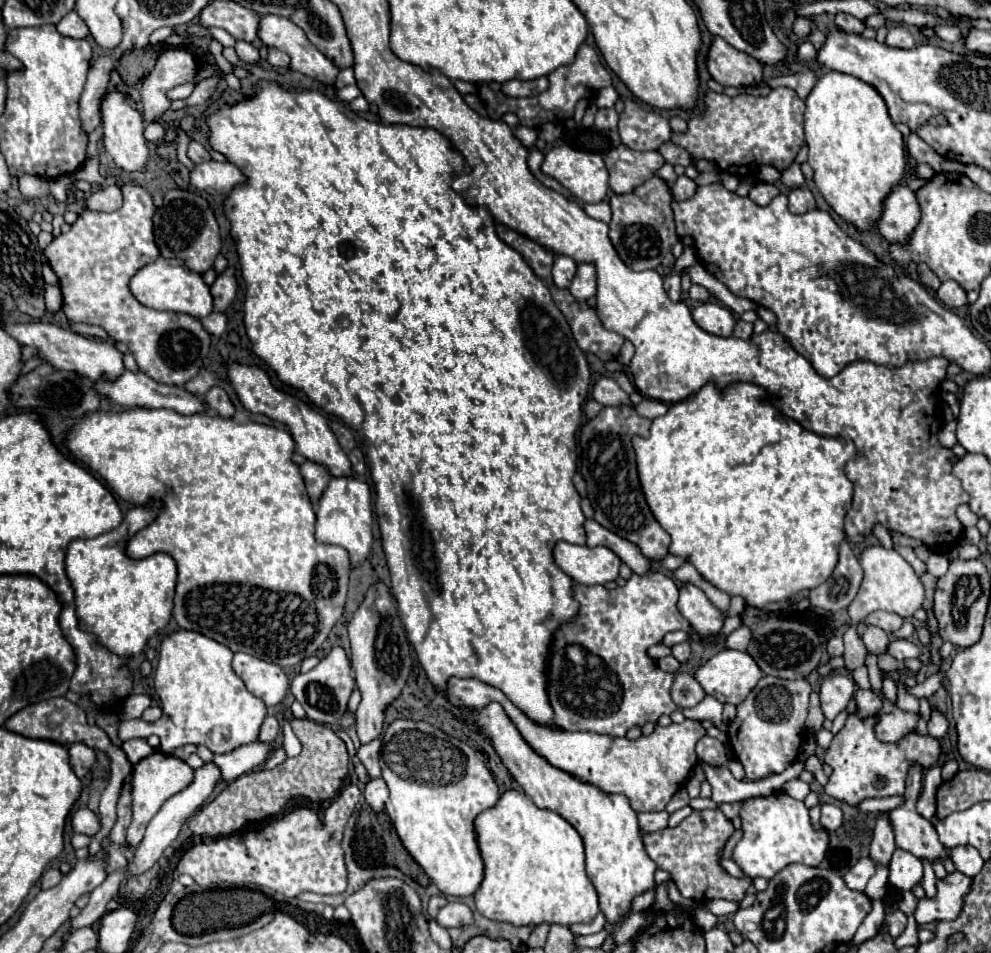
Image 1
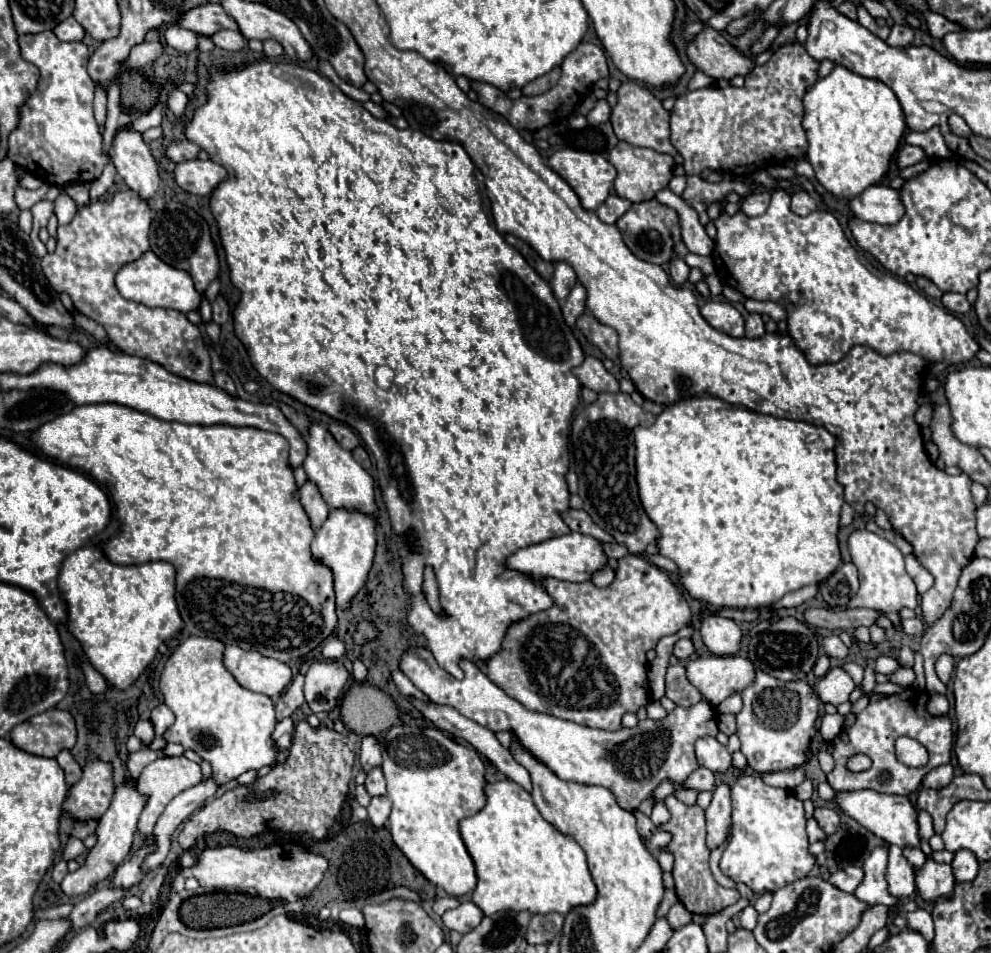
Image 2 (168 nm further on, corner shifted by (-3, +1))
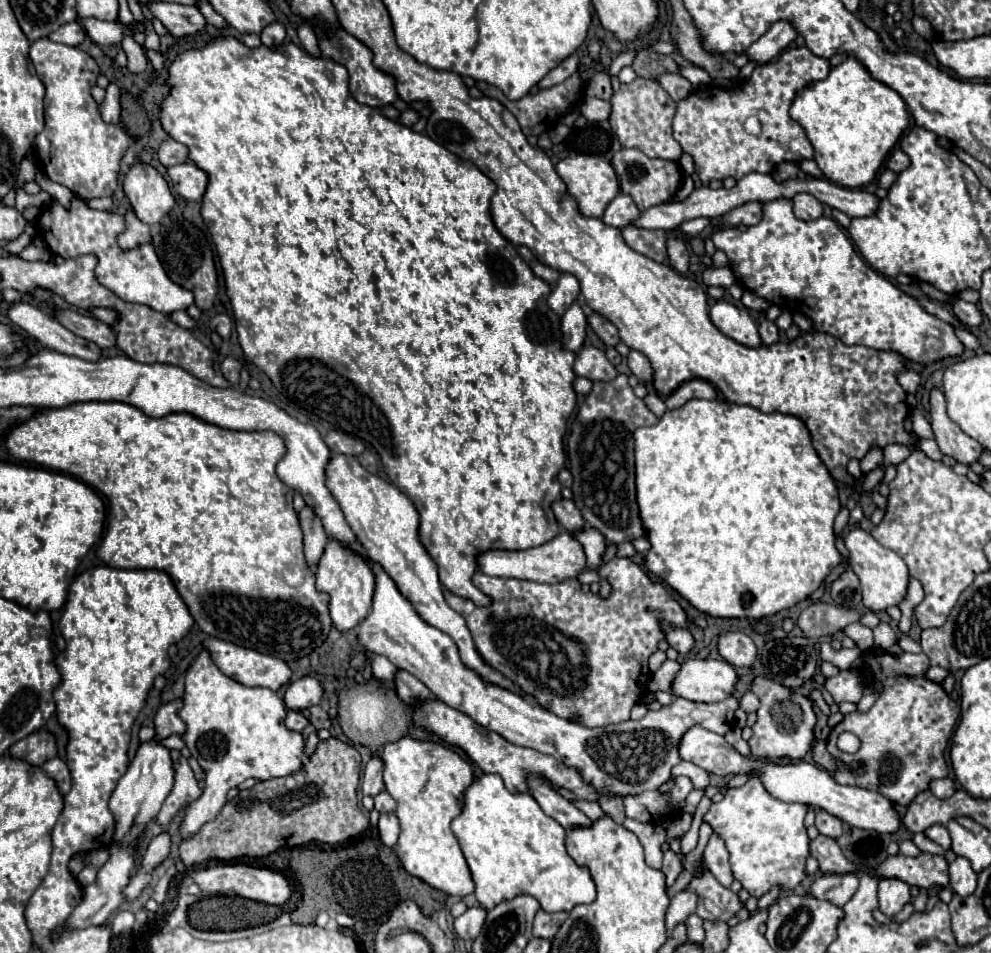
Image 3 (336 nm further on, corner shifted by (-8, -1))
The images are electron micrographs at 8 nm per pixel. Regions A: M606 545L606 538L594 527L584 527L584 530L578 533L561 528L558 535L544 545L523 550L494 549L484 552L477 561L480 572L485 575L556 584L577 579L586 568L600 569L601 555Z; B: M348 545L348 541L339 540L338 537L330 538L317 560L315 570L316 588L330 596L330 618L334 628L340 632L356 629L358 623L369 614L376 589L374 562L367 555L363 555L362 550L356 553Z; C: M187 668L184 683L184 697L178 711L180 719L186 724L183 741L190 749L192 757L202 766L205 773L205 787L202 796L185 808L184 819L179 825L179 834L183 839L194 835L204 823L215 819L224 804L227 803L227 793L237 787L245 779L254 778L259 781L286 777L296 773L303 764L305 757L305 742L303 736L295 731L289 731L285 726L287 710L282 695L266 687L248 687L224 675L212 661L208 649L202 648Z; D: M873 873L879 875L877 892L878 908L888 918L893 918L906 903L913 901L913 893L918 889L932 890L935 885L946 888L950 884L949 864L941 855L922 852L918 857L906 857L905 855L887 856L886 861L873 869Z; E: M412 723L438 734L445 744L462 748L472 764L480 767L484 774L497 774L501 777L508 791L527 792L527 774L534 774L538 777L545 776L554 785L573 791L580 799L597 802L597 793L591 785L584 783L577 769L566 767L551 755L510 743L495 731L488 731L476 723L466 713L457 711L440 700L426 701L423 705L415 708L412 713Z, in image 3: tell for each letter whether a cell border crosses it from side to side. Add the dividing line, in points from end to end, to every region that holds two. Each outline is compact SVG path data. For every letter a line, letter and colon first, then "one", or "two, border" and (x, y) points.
A: two, border (573, 532), (573, 536), (583, 549), (587, 567)
B: one
C: one
D: two, border (879, 878), (881, 876), (895, 876), (907, 882), (912, 889)
E: one

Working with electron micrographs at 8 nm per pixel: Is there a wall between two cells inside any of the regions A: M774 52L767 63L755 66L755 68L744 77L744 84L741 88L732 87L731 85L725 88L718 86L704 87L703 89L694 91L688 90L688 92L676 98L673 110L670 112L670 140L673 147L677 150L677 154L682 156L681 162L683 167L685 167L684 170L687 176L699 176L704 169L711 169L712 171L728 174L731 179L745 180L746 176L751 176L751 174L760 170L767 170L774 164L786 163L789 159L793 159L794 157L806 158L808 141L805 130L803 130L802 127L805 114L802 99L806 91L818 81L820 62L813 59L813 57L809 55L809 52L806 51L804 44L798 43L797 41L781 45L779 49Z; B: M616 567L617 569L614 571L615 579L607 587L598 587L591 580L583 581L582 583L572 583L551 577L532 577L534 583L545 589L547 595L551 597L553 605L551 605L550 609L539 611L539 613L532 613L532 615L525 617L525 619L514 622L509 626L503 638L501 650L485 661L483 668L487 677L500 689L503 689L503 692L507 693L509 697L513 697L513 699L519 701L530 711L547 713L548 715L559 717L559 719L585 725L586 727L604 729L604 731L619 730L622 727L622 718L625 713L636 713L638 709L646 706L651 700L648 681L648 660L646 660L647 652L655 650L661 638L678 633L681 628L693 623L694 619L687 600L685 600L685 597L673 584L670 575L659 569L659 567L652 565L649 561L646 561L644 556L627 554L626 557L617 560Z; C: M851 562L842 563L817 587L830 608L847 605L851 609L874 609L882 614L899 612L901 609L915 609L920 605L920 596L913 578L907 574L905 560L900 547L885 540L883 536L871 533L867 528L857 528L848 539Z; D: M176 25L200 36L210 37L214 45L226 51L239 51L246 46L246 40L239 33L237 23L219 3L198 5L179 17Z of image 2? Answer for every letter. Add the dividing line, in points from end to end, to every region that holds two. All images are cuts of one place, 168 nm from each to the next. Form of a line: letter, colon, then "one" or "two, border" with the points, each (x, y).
A: one
B: one
C: two, border (851, 561), (857, 570), (859, 585), (848, 604)
D: two, border (238, 30), (222, 28), (210, 37)

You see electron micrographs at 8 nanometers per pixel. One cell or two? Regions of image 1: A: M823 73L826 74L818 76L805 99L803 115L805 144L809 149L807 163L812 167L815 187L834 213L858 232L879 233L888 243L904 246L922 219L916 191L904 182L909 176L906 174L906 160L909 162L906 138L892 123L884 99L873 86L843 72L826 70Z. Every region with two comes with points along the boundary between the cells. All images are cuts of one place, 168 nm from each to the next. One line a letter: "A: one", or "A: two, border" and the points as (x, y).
A: two, border (903, 182), (900, 182), (884, 199), (883, 211), (876, 224), (877, 232)

